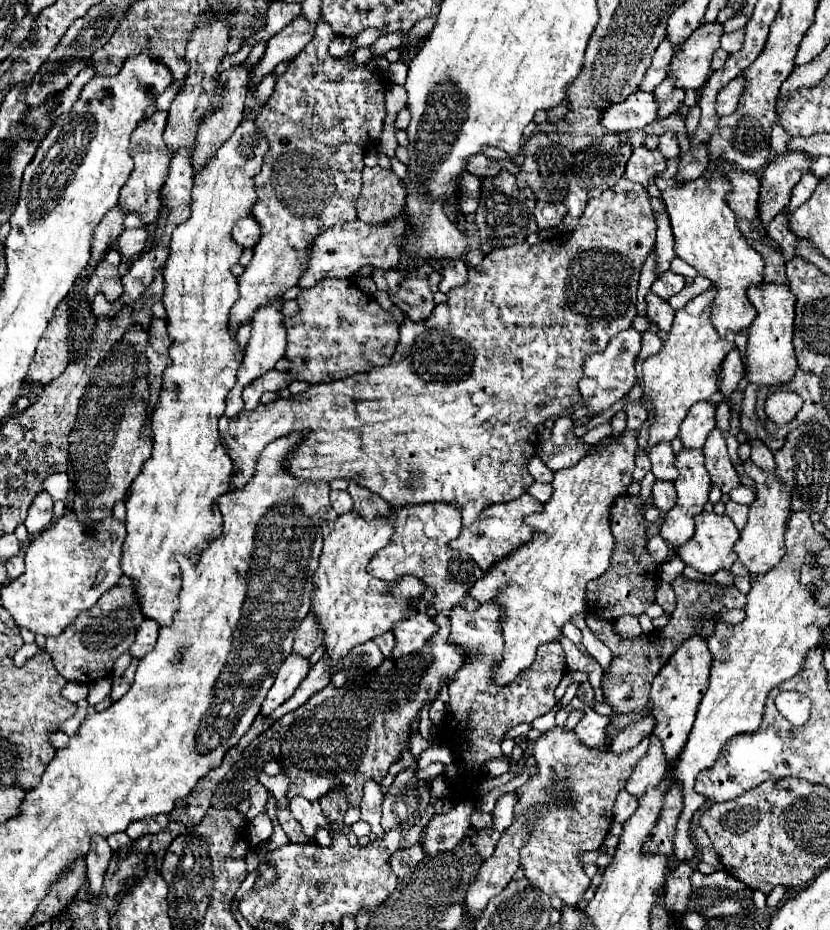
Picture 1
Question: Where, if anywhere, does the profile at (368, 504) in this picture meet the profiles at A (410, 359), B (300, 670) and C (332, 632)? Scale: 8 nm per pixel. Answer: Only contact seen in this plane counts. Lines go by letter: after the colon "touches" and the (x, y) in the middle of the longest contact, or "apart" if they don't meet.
A: touches (371, 491)
B: apart
C: touches (372, 519)

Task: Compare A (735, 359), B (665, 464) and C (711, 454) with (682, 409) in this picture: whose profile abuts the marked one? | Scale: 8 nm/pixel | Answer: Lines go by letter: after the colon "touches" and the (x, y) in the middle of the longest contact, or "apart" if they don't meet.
A: touches (719, 370)
B: touches (659, 443)
C: apart

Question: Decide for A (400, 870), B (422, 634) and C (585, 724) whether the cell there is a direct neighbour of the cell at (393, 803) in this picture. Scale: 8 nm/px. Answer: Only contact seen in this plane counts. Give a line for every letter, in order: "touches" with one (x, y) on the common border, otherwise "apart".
A: apart
B: apart
C: apart

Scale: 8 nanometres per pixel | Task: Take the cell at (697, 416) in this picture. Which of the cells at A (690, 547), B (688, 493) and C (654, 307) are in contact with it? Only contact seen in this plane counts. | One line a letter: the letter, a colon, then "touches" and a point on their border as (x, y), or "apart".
A: apart
B: touches (692, 448)
C: apart

